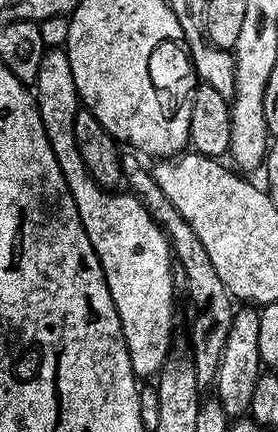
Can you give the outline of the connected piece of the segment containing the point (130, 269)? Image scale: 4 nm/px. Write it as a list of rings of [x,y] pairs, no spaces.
[[[64,48],[47,49],[42,58],[42,66],[38,66],[38,78],[34,85],[34,95],[42,118],[42,126],[46,130],[50,150],[54,150],[54,158],[58,158],[62,178],[66,178],[66,186],[78,206],[82,226],[90,238],[90,246],[94,246],[94,254],[98,254],[98,262],[102,266],[106,286],[110,286],[110,298],[114,298],[114,306],[122,322],[122,334],[126,338],[130,366],[138,378],[155,377],[174,346],[172,319],[176,316],[176,284],[172,281],[172,268],[174,272],[172,247],[168,244],[167,234],[153,222],[152,216],[138,197],[133,196],[127,190],[109,190],[98,186],[98,182],[94,182],[94,178],[82,162],[82,154],[78,154],[78,146],[72,129],[73,113],[68,112],[68,92],[70,96],[67,51]]]

